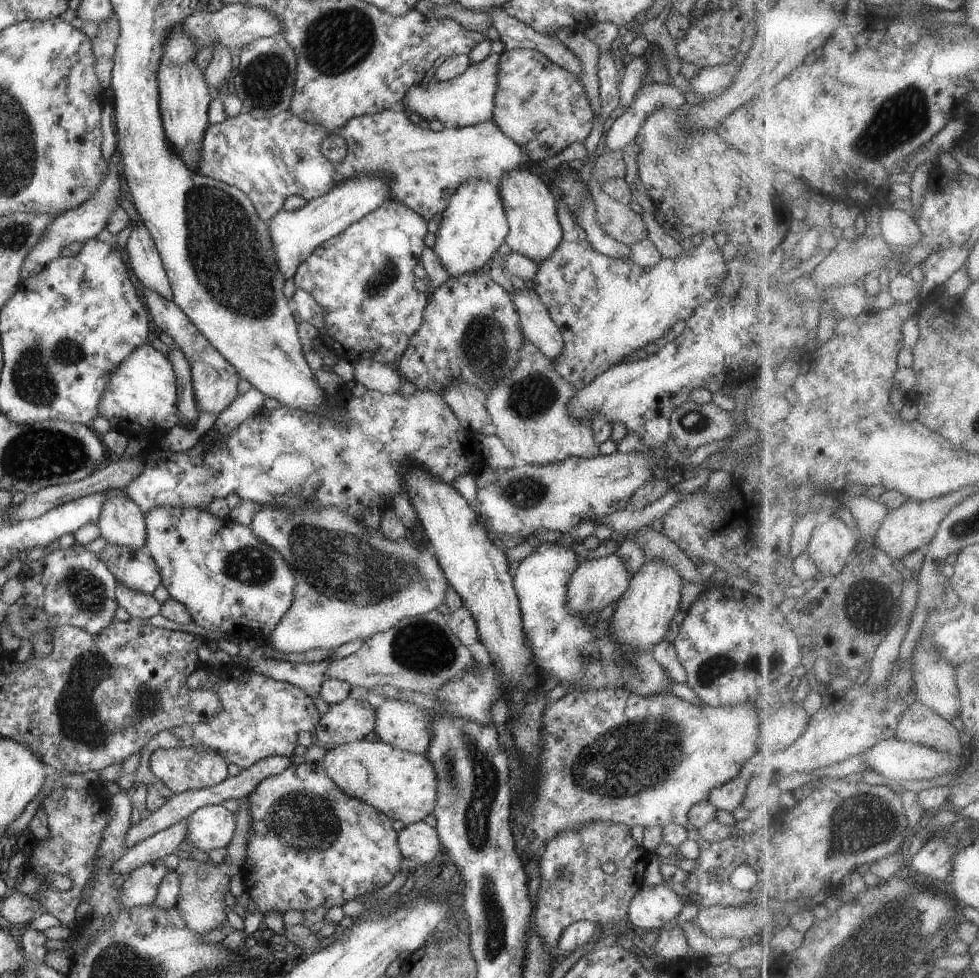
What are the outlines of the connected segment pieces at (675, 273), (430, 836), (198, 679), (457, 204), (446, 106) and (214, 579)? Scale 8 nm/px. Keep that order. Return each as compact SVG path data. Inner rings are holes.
M557 202L556 214L563 229L562 242L550 258L539 264L532 280L533 290L547 306L550 318L560 328L560 334L564 338L564 348L560 356L553 360L554 370L564 380L568 380L577 392L614 364L621 364L624 358L628 359L634 350L664 337L680 320L686 321L698 306L714 298L717 286L726 277L724 254L718 248L714 235L704 236L698 246L694 244L690 249L682 250L682 254L675 258L663 258L658 265L645 270L631 259L614 259L598 254L588 242L585 231L578 226L573 211L564 202Z
M431 820L406 825L398 832L398 849L404 859L417 865L430 863L438 852L442 852L440 840Z
M199 666L186 680L188 688L191 691L209 691L216 692L218 700L220 700L220 709L211 717L211 720L203 721L202 724L182 724L178 727L170 728L170 730L160 731L153 736L140 751L140 764L137 768L137 778L134 780L134 786L144 784L147 790L147 798L144 811L149 813L158 810L163 804L166 804L174 792L170 790L161 780L149 770L149 760L152 752L156 749L174 749L182 747L192 748L210 748L220 754L228 764L234 763L240 769L248 768L255 762L271 756L290 756L294 754L298 742L298 734L300 732L313 732L316 724L320 720L321 714L314 706L313 697L306 694L299 686L280 682L273 678L268 678L264 674L258 674L254 670L246 668L234 668L234 666L226 666L226 668L218 668L215 670L204 670Z
M470 178L460 184L449 204L442 212L442 222L436 232L434 250L448 275L453 278L479 273L481 268L492 259L494 253L505 242L509 232L507 211L504 210L500 196L500 179L480 180Z
M490 54L483 62L470 64L461 76L450 81L438 82L434 78L423 80L422 84L410 88L399 107L419 114L422 119L431 123L441 122L445 129L458 129L466 126L492 121L494 96L498 88L498 66L500 56Z
M154 508L145 514L146 551L157 564L161 583L170 596L186 607L198 626L222 632L234 640L260 638L266 641L276 624L290 610L296 592L296 578L292 568L278 550L258 540L249 526L219 519L208 509Z

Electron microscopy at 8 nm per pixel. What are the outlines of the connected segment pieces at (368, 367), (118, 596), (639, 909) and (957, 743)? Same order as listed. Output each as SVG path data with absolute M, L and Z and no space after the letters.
M364 357L354 366L353 381L359 382L370 391L388 395L400 392L405 383L394 365L379 364Z
M118 584L115 590L115 599L118 606L130 614L132 618L150 618L159 614L162 604L158 602L153 595L144 594L140 591L134 591L124 584Z
M643 884L630 901L627 918L638 929L660 931L670 920L677 918L685 903L668 885Z
M918 699L902 718L897 738L950 754L963 754L960 732L950 720Z

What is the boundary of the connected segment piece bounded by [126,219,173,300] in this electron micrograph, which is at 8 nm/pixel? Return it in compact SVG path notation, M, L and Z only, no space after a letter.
M140 219L132 224L130 238L126 242L127 264L138 285L154 290L164 300L172 300L173 291L162 265L160 254L150 236L150 232Z

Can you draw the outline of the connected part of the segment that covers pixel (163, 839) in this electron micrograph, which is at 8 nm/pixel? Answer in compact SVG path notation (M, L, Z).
M186 820L176 822L172 827L166 828L144 842L129 848L122 858L118 858L112 864L112 874L124 875L146 862L161 860L166 855L173 854L179 844L186 840L186 836L188 836Z

